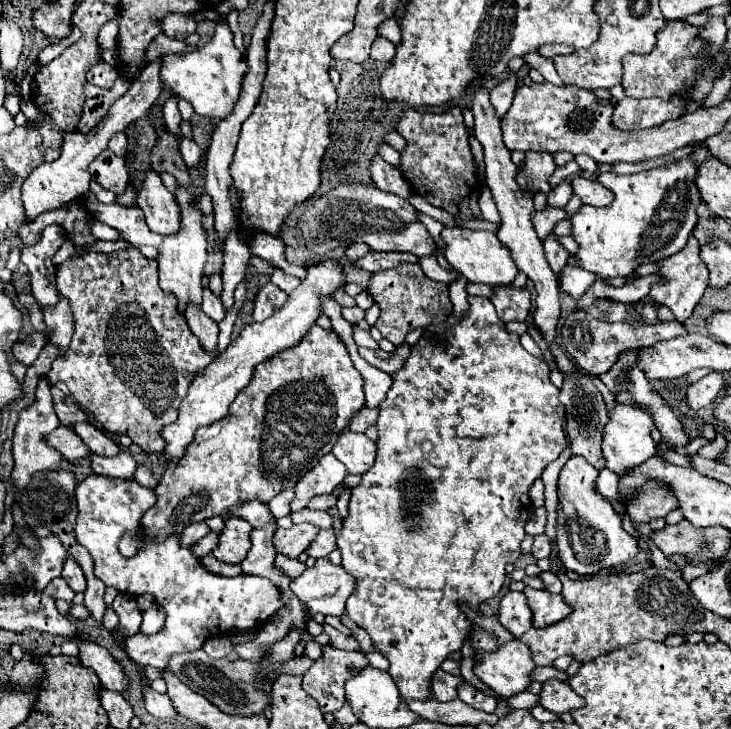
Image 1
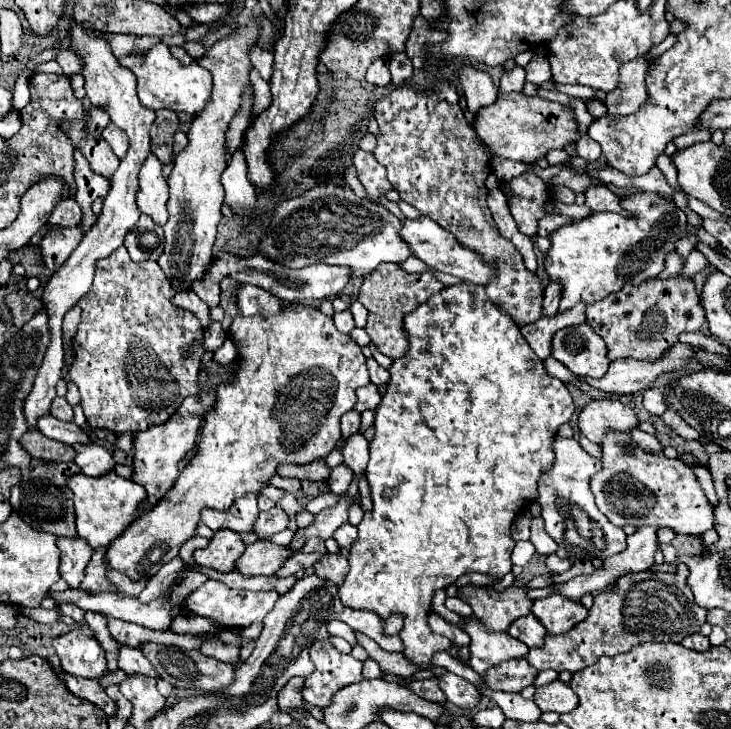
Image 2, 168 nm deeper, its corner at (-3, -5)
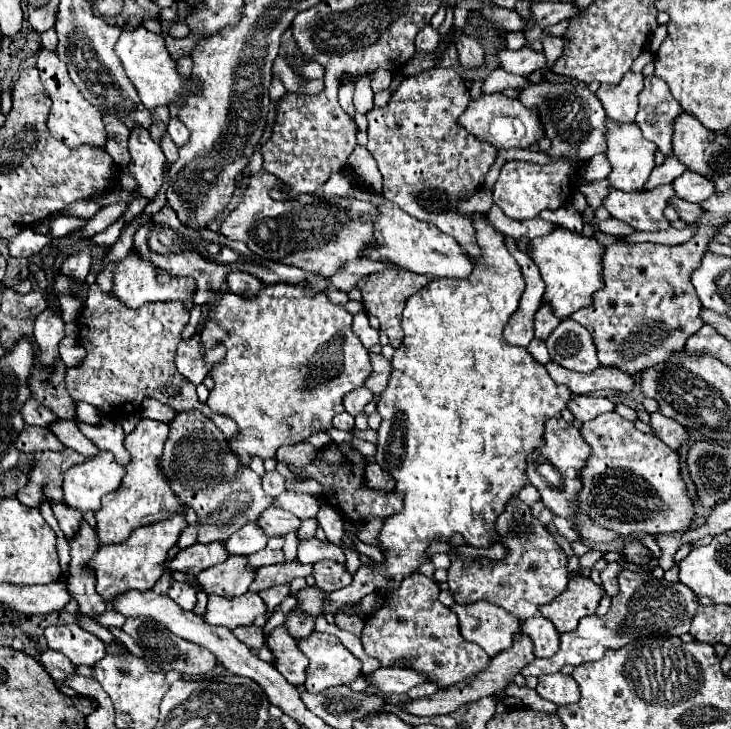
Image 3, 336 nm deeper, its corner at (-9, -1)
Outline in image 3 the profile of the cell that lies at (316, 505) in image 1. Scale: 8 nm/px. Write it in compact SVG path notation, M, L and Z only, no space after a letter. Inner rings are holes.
M269 507L257 519L257 525L265 531L267 537L285 537L291 531L297 531L301 521L293 513L277 507Z

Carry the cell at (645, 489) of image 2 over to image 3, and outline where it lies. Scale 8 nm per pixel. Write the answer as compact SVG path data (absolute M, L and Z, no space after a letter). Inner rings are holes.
M603 413L597 415L593 421L583 423L581 437L591 447L591 455L581 469L581 491L577 495L577 509L575 513L585 513L593 523L615 531L621 537L629 537L633 533L685 533L691 519L693 519L693 505L685 493L685 483L679 473L679 455L669 449L663 441L649 433L641 433L633 427L631 421L623 419L617 413Z

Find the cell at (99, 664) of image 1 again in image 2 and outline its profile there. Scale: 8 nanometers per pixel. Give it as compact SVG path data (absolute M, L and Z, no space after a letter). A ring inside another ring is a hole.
M81 625L71 633L57 637L53 647L61 659L63 671L73 677L101 679L107 673L105 651L87 625Z

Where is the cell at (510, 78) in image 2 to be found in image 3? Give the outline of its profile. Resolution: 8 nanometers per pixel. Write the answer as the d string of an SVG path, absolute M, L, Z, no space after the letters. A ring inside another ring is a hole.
M521 47L519 51L509 51L509 49L503 49L499 51L499 57L501 57L501 67L509 73L515 73L515 75L531 75L533 71L541 69L547 65L547 57L545 53L539 53L539 51L533 51L531 47Z

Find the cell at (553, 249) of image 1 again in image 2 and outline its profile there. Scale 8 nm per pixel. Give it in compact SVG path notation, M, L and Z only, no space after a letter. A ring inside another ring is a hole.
M551 281L547 287L545 287L545 299L543 299L543 315L547 317L553 317L557 313L557 307L559 307L559 301L561 301L561 283L559 281Z

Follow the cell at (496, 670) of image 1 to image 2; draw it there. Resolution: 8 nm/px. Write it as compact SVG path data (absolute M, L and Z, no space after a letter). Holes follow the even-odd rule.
M475 617L465 619L463 631L471 635L469 665L481 675L485 675L491 667L497 667L509 659L527 657L527 651L529 651L527 645L513 639L505 631L503 633L487 631L483 625L479 625L479 621L475 621Z

